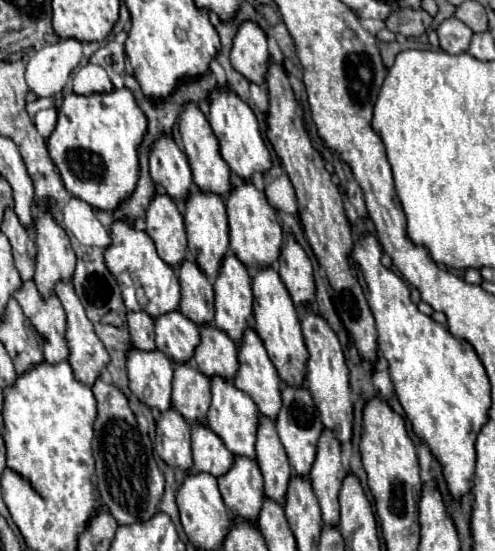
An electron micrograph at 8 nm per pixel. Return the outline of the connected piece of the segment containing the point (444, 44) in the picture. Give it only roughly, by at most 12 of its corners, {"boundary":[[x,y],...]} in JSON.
{"boundary":[[459,19],[437,27],[445,53],[465,53],[473,31]]}

